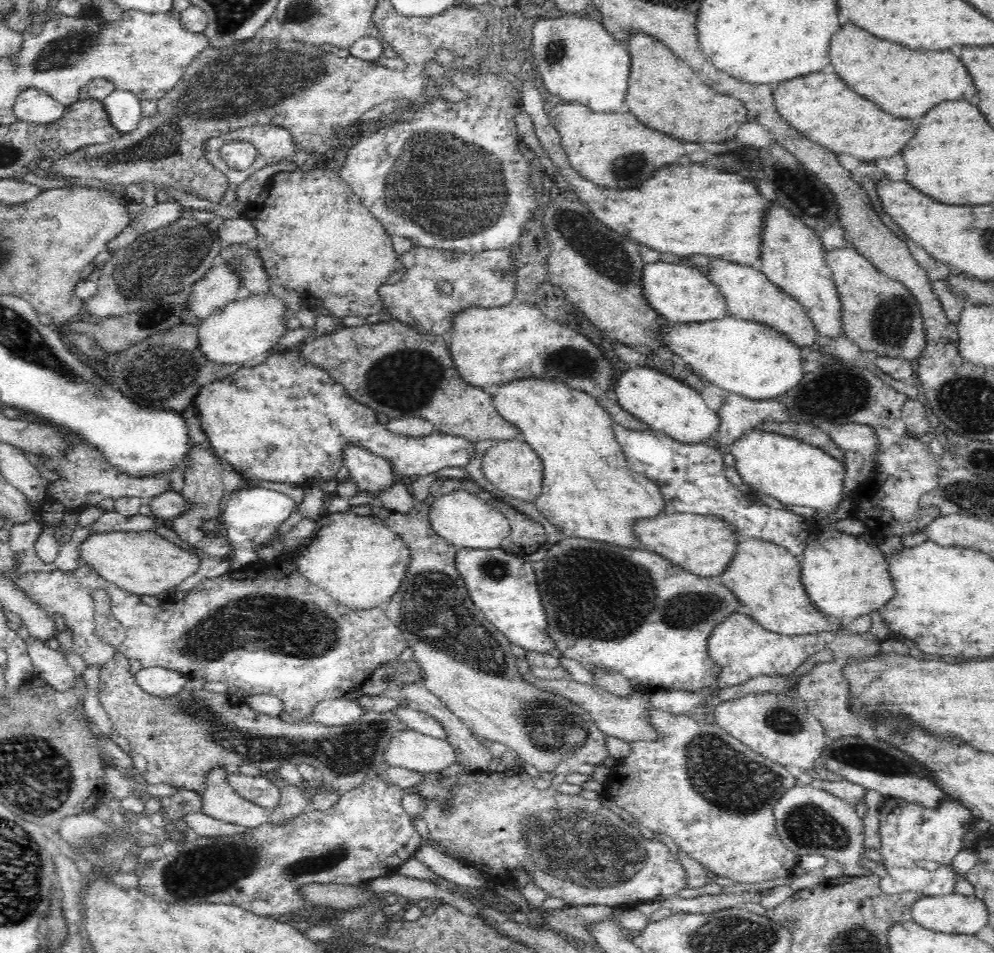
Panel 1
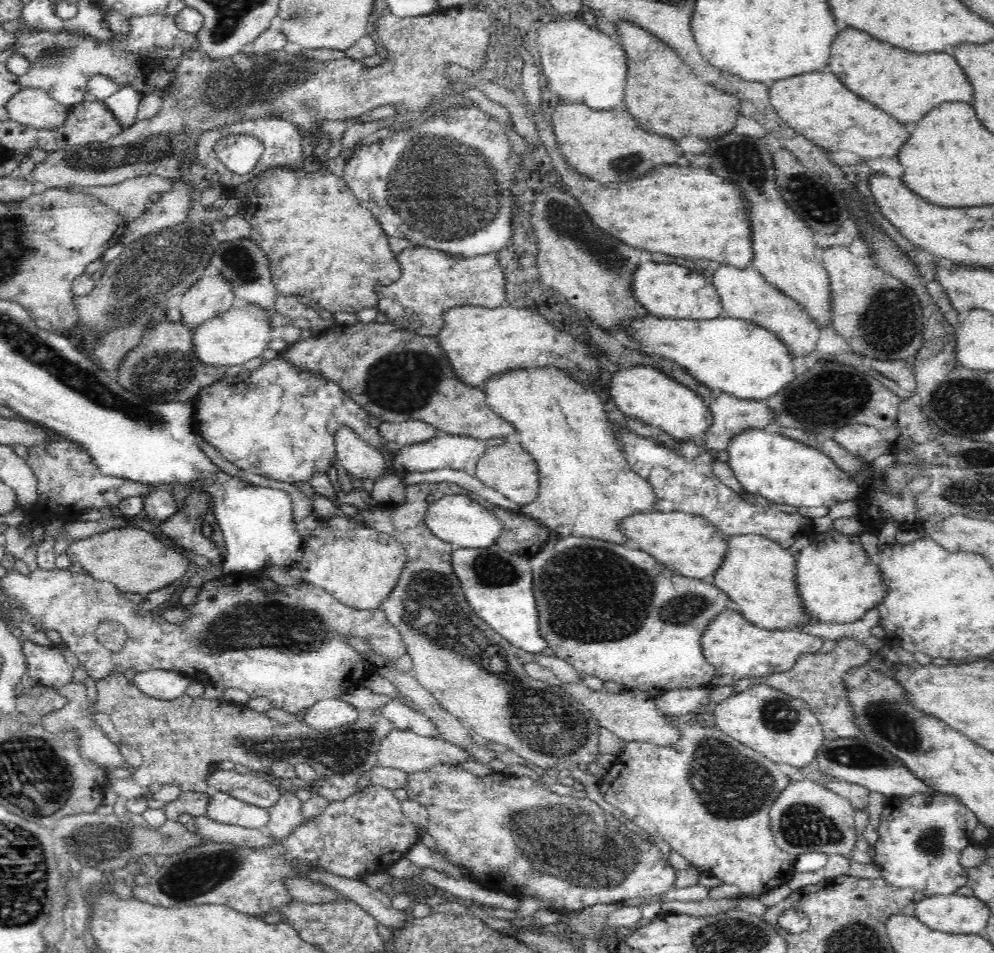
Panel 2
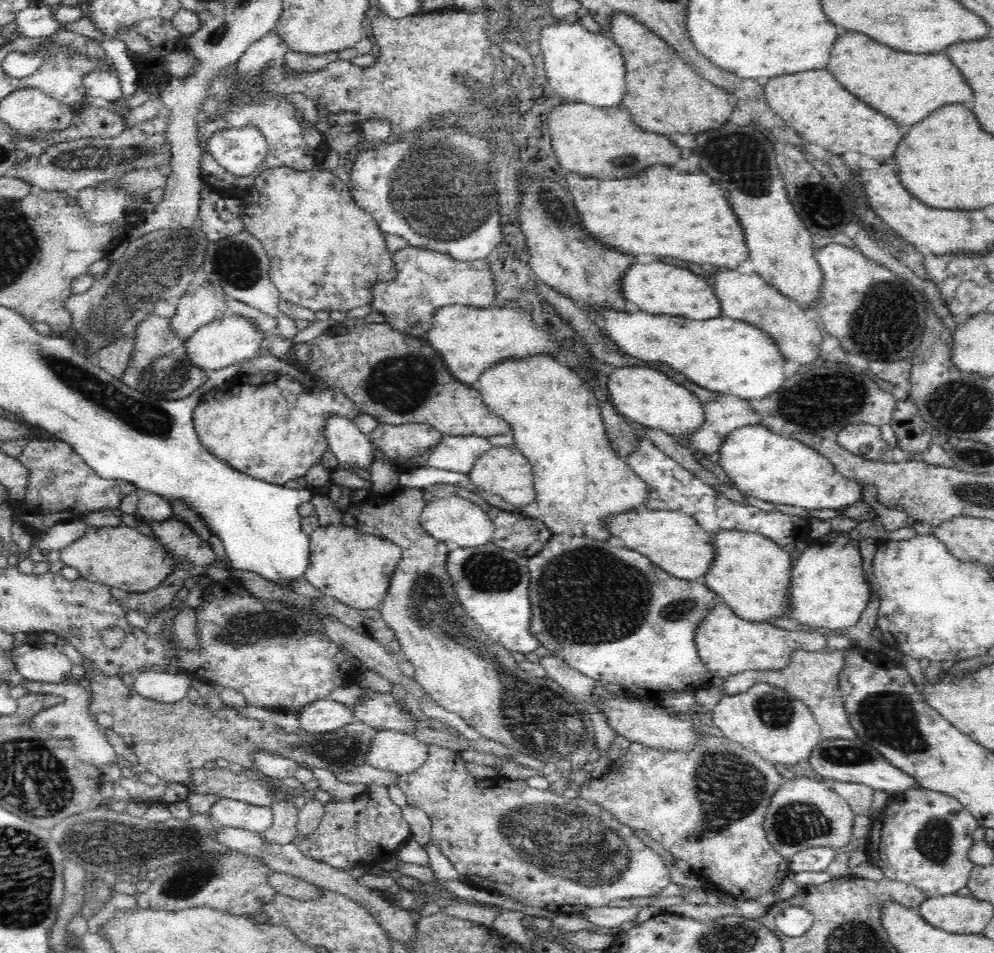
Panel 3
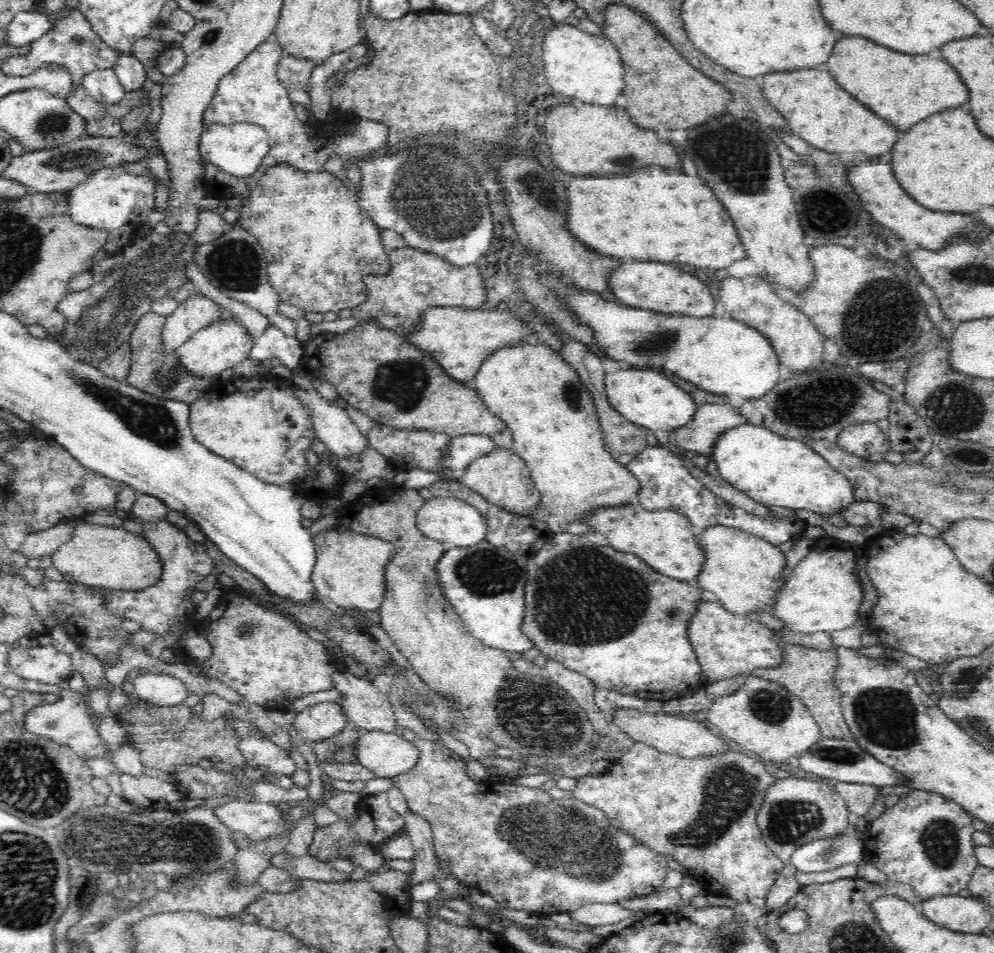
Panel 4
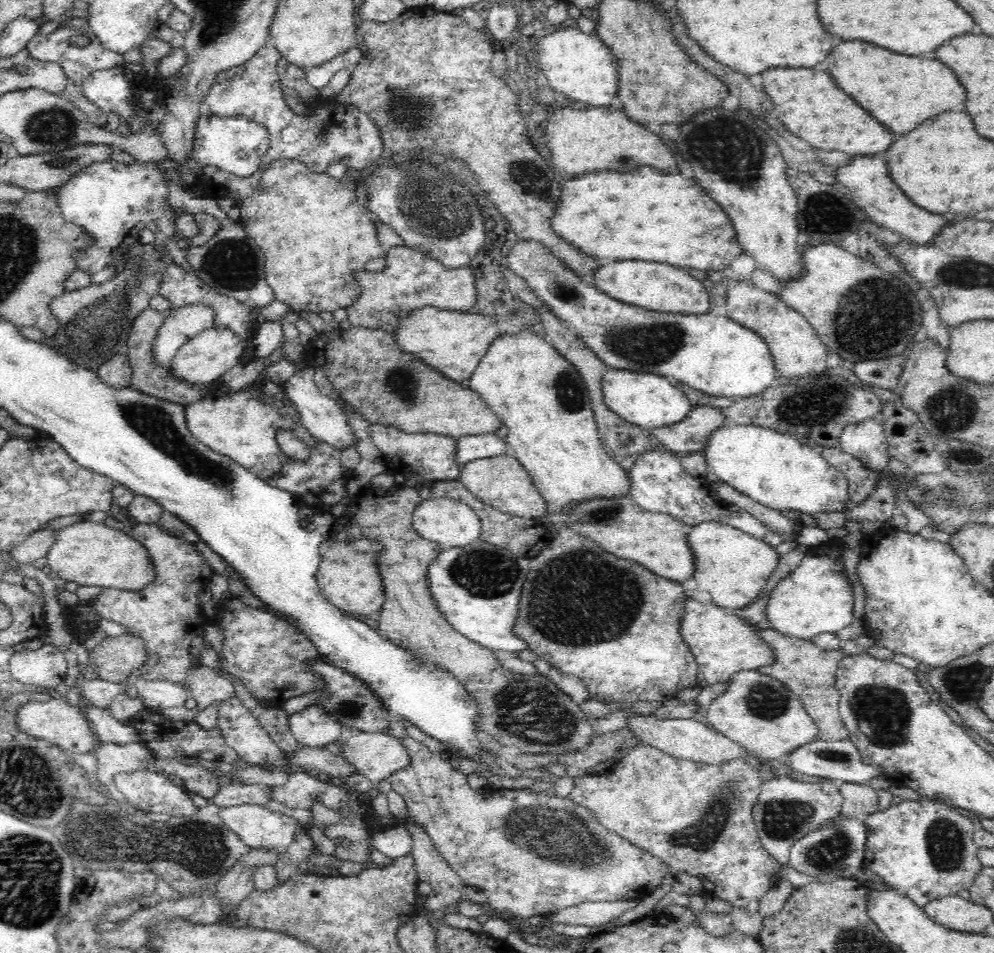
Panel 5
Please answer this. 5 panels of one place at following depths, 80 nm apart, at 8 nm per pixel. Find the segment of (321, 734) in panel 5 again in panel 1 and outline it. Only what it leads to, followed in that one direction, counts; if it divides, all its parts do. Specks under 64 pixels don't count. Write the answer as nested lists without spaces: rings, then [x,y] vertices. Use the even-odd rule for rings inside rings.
[[[350,697],[329,699],[318,704],[310,720],[330,726],[354,724],[365,712],[365,709]]]

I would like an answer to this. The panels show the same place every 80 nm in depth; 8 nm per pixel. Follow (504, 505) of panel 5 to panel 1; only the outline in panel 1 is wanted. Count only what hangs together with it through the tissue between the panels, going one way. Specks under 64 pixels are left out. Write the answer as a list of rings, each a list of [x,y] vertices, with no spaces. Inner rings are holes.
[[[499,441],[482,456],[482,470],[486,480],[512,498],[532,502],[542,492],[544,463],[528,441]]]

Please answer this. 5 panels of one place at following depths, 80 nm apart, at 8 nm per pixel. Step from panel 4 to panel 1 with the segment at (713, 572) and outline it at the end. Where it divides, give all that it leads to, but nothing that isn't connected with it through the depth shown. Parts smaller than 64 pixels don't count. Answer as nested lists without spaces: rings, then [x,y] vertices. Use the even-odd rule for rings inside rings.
[[[743,538],[741,544],[738,544],[738,550],[734,560],[729,568],[718,577],[718,580],[733,590],[750,611],[750,616],[754,617],[761,626],[764,626],[769,632],[776,632],[785,636],[805,636],[822,634],[829,638],[829,632],[840,632],[846,625],[846,620],[836,619],[830,615],[822,613],[811,600],[802,581],[802,568],[799,558],[794,556],[784,547],[777,544],[766,542],[765,540],[756,540]]]

